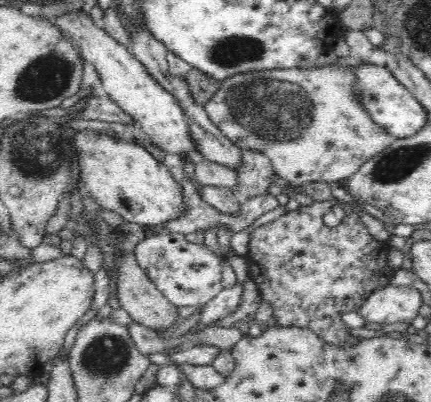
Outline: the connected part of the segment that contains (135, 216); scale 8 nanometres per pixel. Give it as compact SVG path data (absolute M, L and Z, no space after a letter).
M91 130L72 132L71 142L78 153L81 189L84 194L89 193L89 196L101 207L118 213L125 222L136 223L147 229L160 228L164 223L178 219L187 210L183 203L182 186L174 180L170 170L156 160L139 142L126 142L118 139L116 135L97 134L96 131Z

